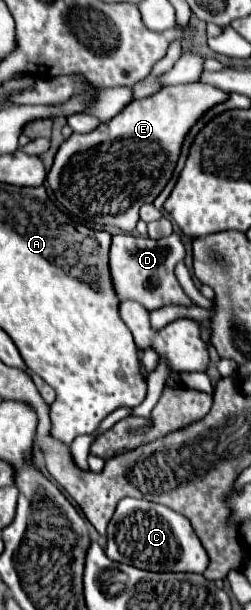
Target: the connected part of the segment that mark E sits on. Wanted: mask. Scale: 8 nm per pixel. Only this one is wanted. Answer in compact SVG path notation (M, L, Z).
M200 82L162 86L156 94L126 104L120 114L102 122L92 132L74 132L60 144L48 172L48 184L56 200L88 228L116 226L132 232L138 222L138 208L154 202L172 178L182 140L190 126L208 108L226 98L226 92Z

